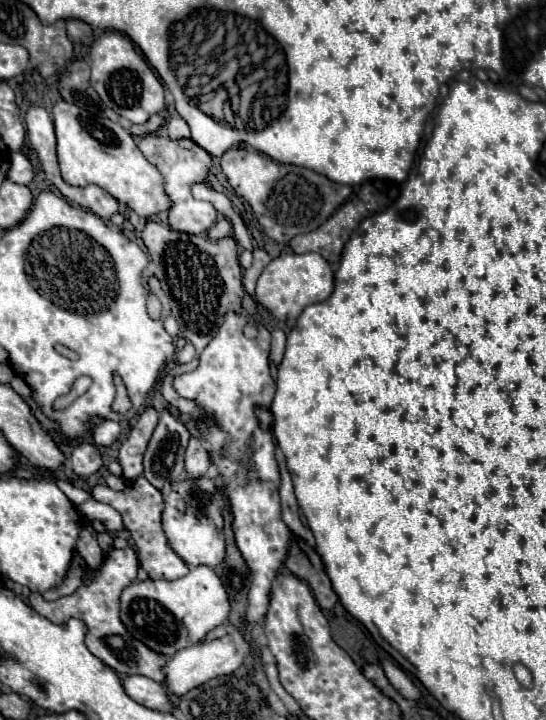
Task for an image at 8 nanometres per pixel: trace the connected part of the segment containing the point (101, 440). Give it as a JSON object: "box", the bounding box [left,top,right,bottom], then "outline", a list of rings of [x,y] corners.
{"box":[91,420,121,448],"outline":[[[105,420],[105,422],[101,422],[99,426],[95,426],[91,440],[93,440],[97,446],[105,446],[105,448],[107,448],[107,446],[111,446],[111,444],[117,440],[119,432],[121,432],[121,426],[119,426],[117,422]]]}

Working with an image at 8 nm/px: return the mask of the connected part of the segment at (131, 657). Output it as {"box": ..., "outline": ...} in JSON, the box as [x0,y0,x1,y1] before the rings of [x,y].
{"box":[29,546,169,682],"outline":[[[127,546],[123,550],[113,548],[89,586],[79,586],[79,590],[75,594],[63,596],[55,602],[45,602],[41,598],[41,594],[37,594],[37,592],[33,592],[29,596],[29,600],[31,600],[33,608],[41,616],[51,620],[53,624],[67,624],[67,618],[83,620],[89,628],[85,642],[87,642],[91,654],[97,656],[99,660],[103,660],[109,668],[113,668],[121,676],[141,674],[141,676],[153,678],[155,682],[163,682],[163,664],[167,664],[169,658],[147,648],[143,642],[135,640],[135,636],[131,636],[131,632],[127,632],[125,624],[119,620],[119,596],[121,596],[123,588],[127,588],[129,584],[135,582],[137,570],[139,570],[139,560],[131,546]]]}

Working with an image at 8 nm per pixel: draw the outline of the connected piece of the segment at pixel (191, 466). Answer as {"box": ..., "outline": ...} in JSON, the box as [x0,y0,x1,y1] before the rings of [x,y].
{"box":[185,438,211,478],"outline":[[[193,438],[187,446],[185,454],[185,468],[189,478],[199,478],[205,476],[211,464],[211,456],[207,456],[207,448],[203,444],[203,438]]]}

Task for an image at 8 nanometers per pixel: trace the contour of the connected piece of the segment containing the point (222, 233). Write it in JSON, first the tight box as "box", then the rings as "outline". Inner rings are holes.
{"box":[208,219,232,239],"outline":[[[222,219],[220,223],[216,223],[213,230],[212,227],[208,231],[211,239],[219,239],[232,234],[232,224],[227,219]]]}

